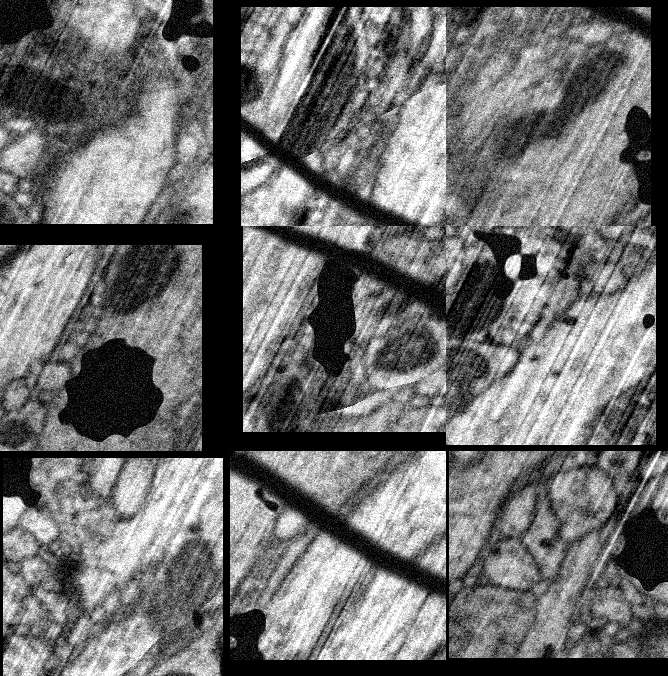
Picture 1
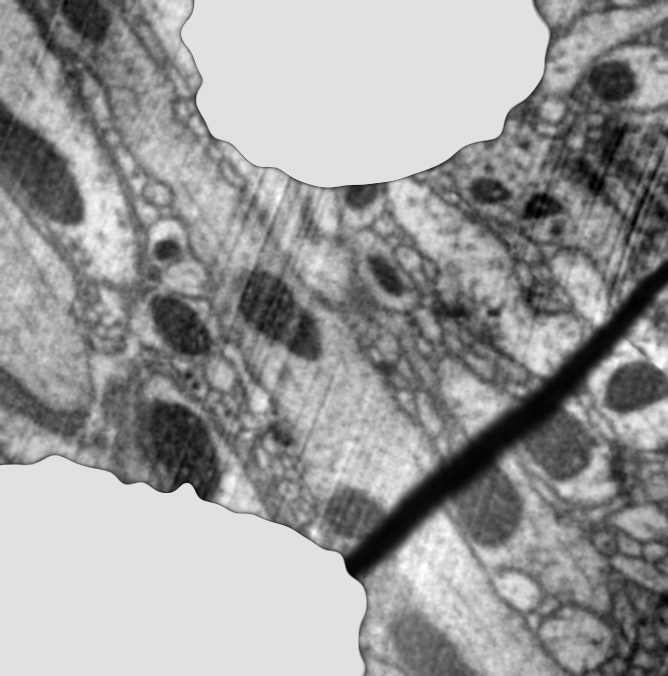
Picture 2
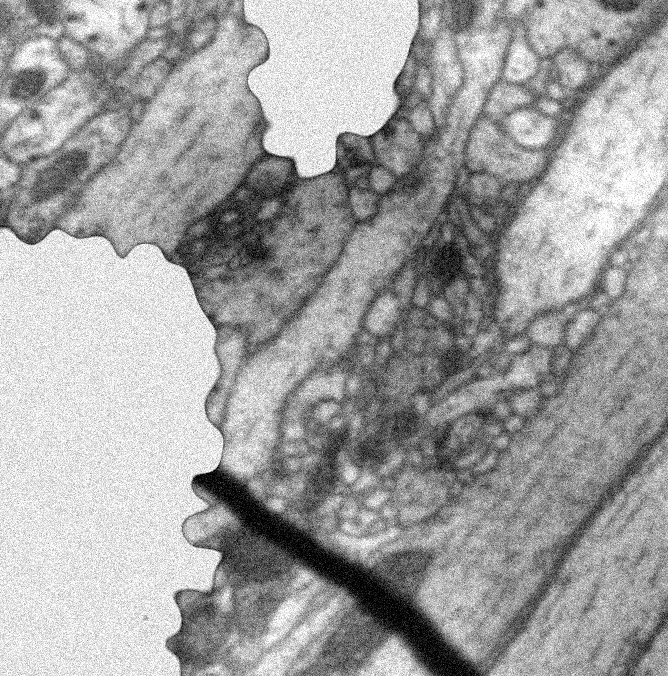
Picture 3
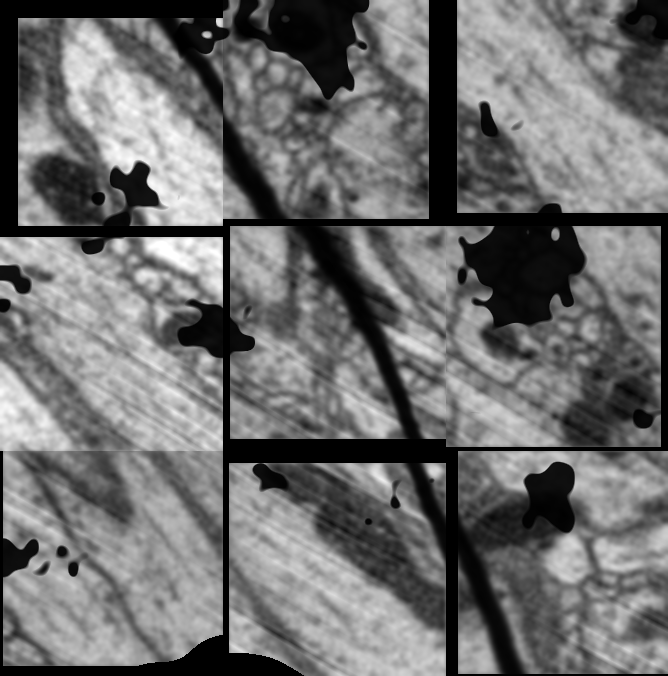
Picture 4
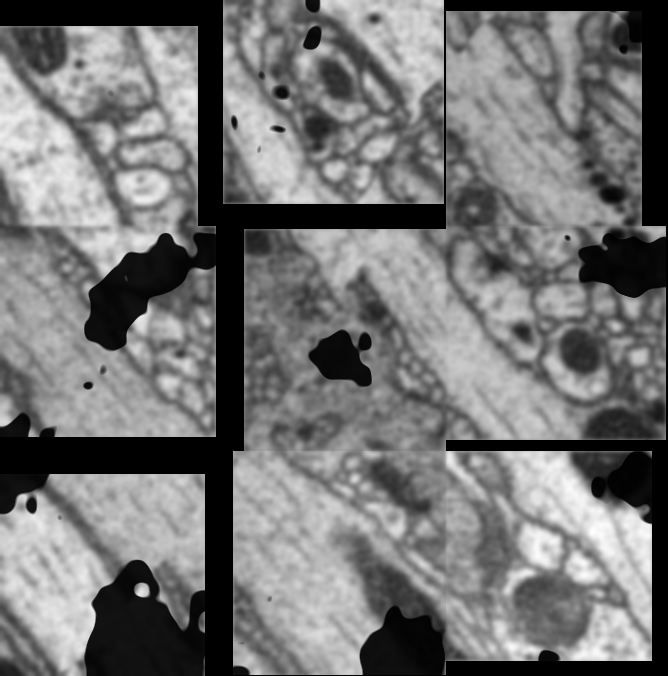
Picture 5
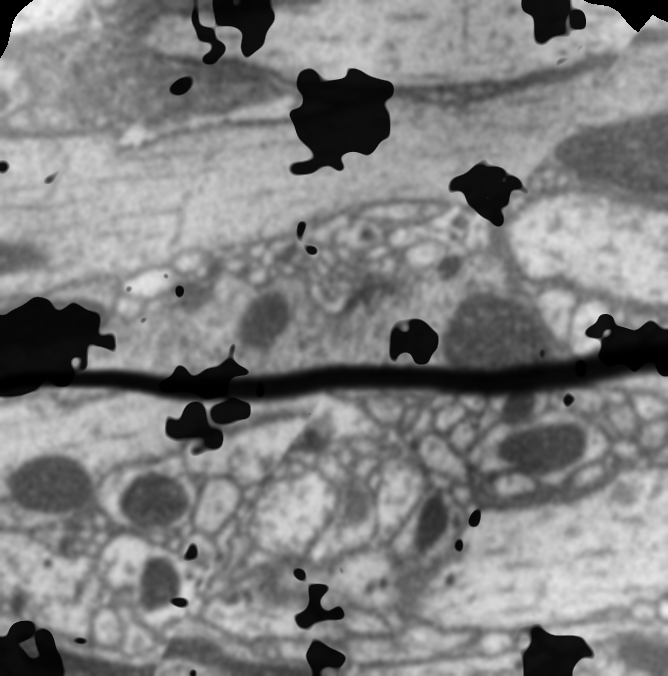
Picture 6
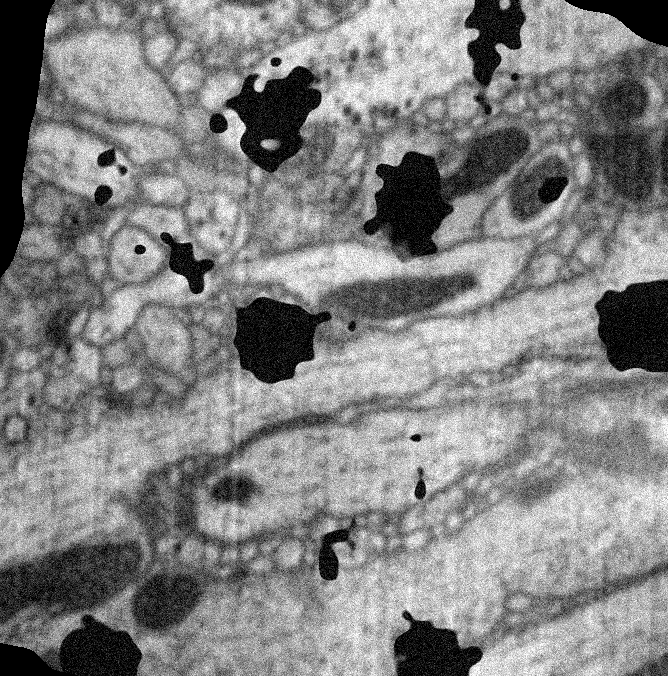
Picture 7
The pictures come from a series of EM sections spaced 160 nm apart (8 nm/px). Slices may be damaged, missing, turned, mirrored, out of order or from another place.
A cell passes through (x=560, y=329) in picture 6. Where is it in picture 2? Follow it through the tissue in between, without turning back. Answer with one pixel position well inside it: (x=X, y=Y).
(x=191, y=278)

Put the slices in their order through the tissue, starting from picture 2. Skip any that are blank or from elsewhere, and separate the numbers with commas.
2, 6, 5, 3, 4, 1, 7

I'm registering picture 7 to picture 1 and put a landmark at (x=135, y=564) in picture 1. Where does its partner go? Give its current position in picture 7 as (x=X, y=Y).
(x=92, y=476)

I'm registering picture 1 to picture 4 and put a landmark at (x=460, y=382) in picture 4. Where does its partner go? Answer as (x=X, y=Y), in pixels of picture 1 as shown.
(x=413, y=400)

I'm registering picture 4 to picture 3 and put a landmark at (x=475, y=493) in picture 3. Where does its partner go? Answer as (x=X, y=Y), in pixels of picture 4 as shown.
(x=268, y=412)

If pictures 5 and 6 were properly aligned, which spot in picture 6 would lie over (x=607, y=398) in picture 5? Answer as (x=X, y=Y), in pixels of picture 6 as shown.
(x=104, y=504)

